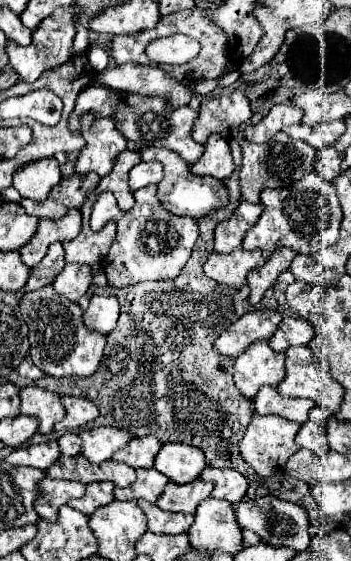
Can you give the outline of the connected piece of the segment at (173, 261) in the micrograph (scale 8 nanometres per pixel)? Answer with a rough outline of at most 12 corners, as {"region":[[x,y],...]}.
{"region":[[134,191],[100,263],[112,287],[176,279],[196,221]]}

